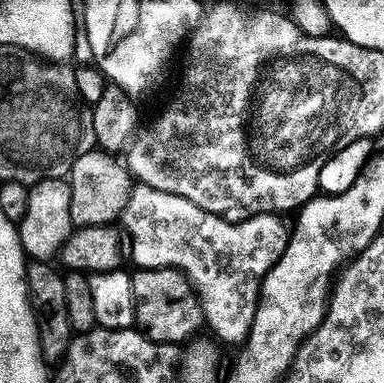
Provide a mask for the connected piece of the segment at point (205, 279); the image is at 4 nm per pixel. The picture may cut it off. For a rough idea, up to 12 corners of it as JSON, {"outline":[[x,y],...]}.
{"outline":[[132,185],[130,261],[183,271],[220,343],[246,342],[287,247],[277,214],[230,222]]}

